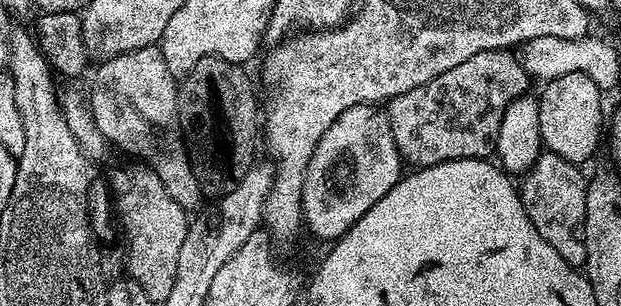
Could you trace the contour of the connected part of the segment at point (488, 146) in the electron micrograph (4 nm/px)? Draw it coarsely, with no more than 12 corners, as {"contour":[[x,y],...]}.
{"contour":[[496,48],[388,101],[406,165],[484,160],[530,91]]}

